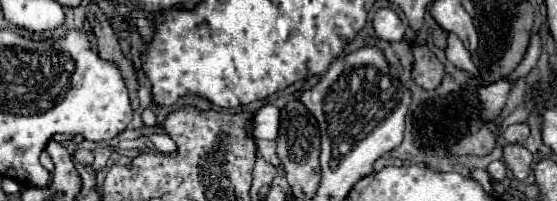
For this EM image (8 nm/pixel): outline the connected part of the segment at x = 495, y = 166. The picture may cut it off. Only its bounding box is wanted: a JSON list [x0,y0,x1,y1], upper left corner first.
[486,161,506,181]

